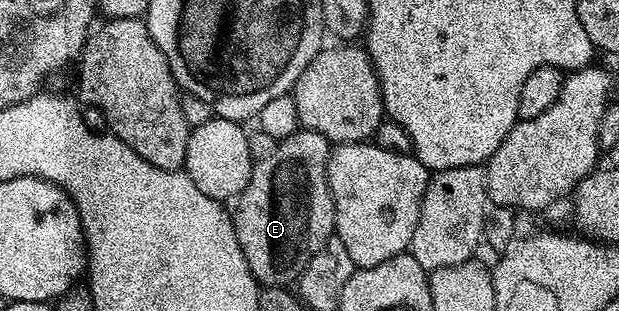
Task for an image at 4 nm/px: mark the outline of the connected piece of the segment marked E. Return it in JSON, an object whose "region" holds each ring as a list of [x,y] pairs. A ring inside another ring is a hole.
{"region":[[[297,130],[297,132],[290,134],[286,139],[279,141],[273,148],[276,148],[273,152],[266,153],[261,160],[259,157],[253,163],[250,182],[246,186],[243,194],[235,201],[234,207],[236,207],[236,212],[234,208],[232,225],[236,231],[238,242],[242,246],[242,254],[250,266],[250,274],[256,279],[257,285],[263,286],[264,288],[288,288],[299,281],[306,262],[310,262],[310,258],[314,258],[314,254],[318,254],[318,250],[322,250],[322,246],[326,246],[326,242],[336,231],[336,207],[332,201],[332,191],[328,185],[328,153],[330,151],[330,145],[326,138],[322,138],[322,134],[307,130]]]}

